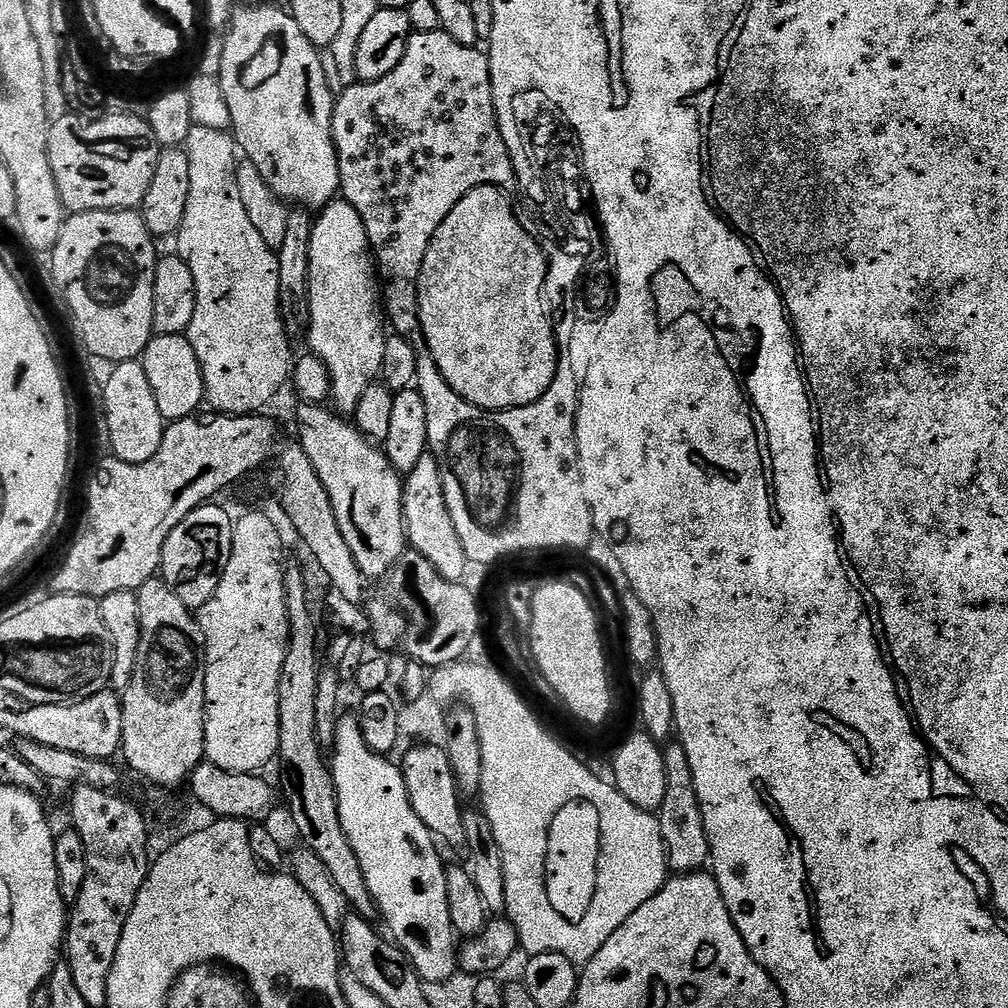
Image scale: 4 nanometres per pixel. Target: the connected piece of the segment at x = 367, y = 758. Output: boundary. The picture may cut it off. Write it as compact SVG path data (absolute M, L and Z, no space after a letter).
M341 715L336 727L336 743L330 749L330 767L336 793L338 794L338 814L342 822L342 830L346 830L346 838L350 838L350 846L354 846L354 854L358 854L358 862L362 862L362 874L366 878L366 886L376 903L376 911L382 917L382 920L384 916L384 924L392 931L390 936L396 947L402 949L408 955L409 960L416 967L416 972L421 980L440 984L445 980L451 979L458 972L458 936L450 922L450 902L446 902L446 863L444 864L439 850L436 849L438 844L432 833L424 825L422 818L418 818L418 814L414 814L414 810L410 806L410 798L406 790L403 771L397 765L395 768L390 761L391 759L388 756L379 756L374 750L370 750L370 746L366 746L366 742L362 738L359 715Z

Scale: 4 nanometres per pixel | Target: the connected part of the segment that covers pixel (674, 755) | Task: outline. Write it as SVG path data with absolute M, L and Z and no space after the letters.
M672 742L663 749L666 766L666 798L658 813L664 845L668 851L668 866L673 873L699 872L709 863L708 835L704 829L698 793L694 790L694 774L690 770L690 758L679 742Z

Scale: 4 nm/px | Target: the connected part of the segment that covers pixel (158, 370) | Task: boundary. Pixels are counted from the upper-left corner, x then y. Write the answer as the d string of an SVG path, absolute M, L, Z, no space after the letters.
M187 335L158 336L146 346L142 363L146 370L146 378L150 381L150 390L154 390L154 399L158 401L158 411L165 422L187 420L195 417L200 403L205 403L204 379L202 366L198 362L198 354L194 354L194 346L190 346Z

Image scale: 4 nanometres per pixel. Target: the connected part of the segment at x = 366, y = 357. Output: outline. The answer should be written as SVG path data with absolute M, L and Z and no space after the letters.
M337 198L330 201L325 208L319 209L318 215L315 217L312 225L312 237L310 238L310 278L308 279L308 307L306 309L306 332L308 328L308 344L311 355L316 356L326 366L326 370L330 374L330 382L332 383L331 403L334 405L335 411L340 414L355 413L358 406L358 398L362 398L362 394L366 394L366 390L380 376L380 367L382 366L382 354L386 354L386 316L382 311L382 285L378 279L378 269L374 263L372 247L368 245L368 235L366 234L366 226L362 222L362 218L358 214L358 210L354 210L354 206L350 206L347 200Z

